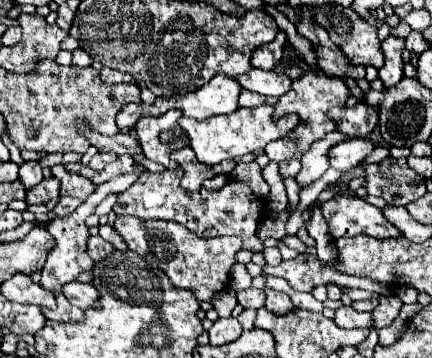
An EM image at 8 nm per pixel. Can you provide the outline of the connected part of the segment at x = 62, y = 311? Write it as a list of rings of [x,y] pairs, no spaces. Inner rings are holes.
[[[55,293],[55,297],[57,297],[57,309],[55,309],[55,311],[51,311],[51,309],[41,309],[47,319],[51,319],[51,321],[63,321],[63,323],[83,319],[83,311],[81,311],[79,307],[71,305],[71,303],[65,299],[63,293]]]

